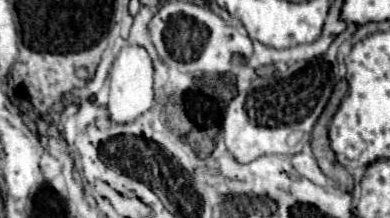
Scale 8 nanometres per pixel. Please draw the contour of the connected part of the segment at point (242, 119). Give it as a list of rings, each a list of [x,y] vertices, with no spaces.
[[[340,35],[320,57],[304,55],[298,67],[292,67],[292,73],[284,79],[258,77],[256,81],[252,81],[248,91],[240,91],[230,101],[224,113],[222,133],[228,151],[240,163],[250,163],[262,155],[292,157],[296,153],[302,153],[304,145],[310,143],[312,129],[322,115],[336,81],[340,79],[336,55],[342,41],[344,35]]]

